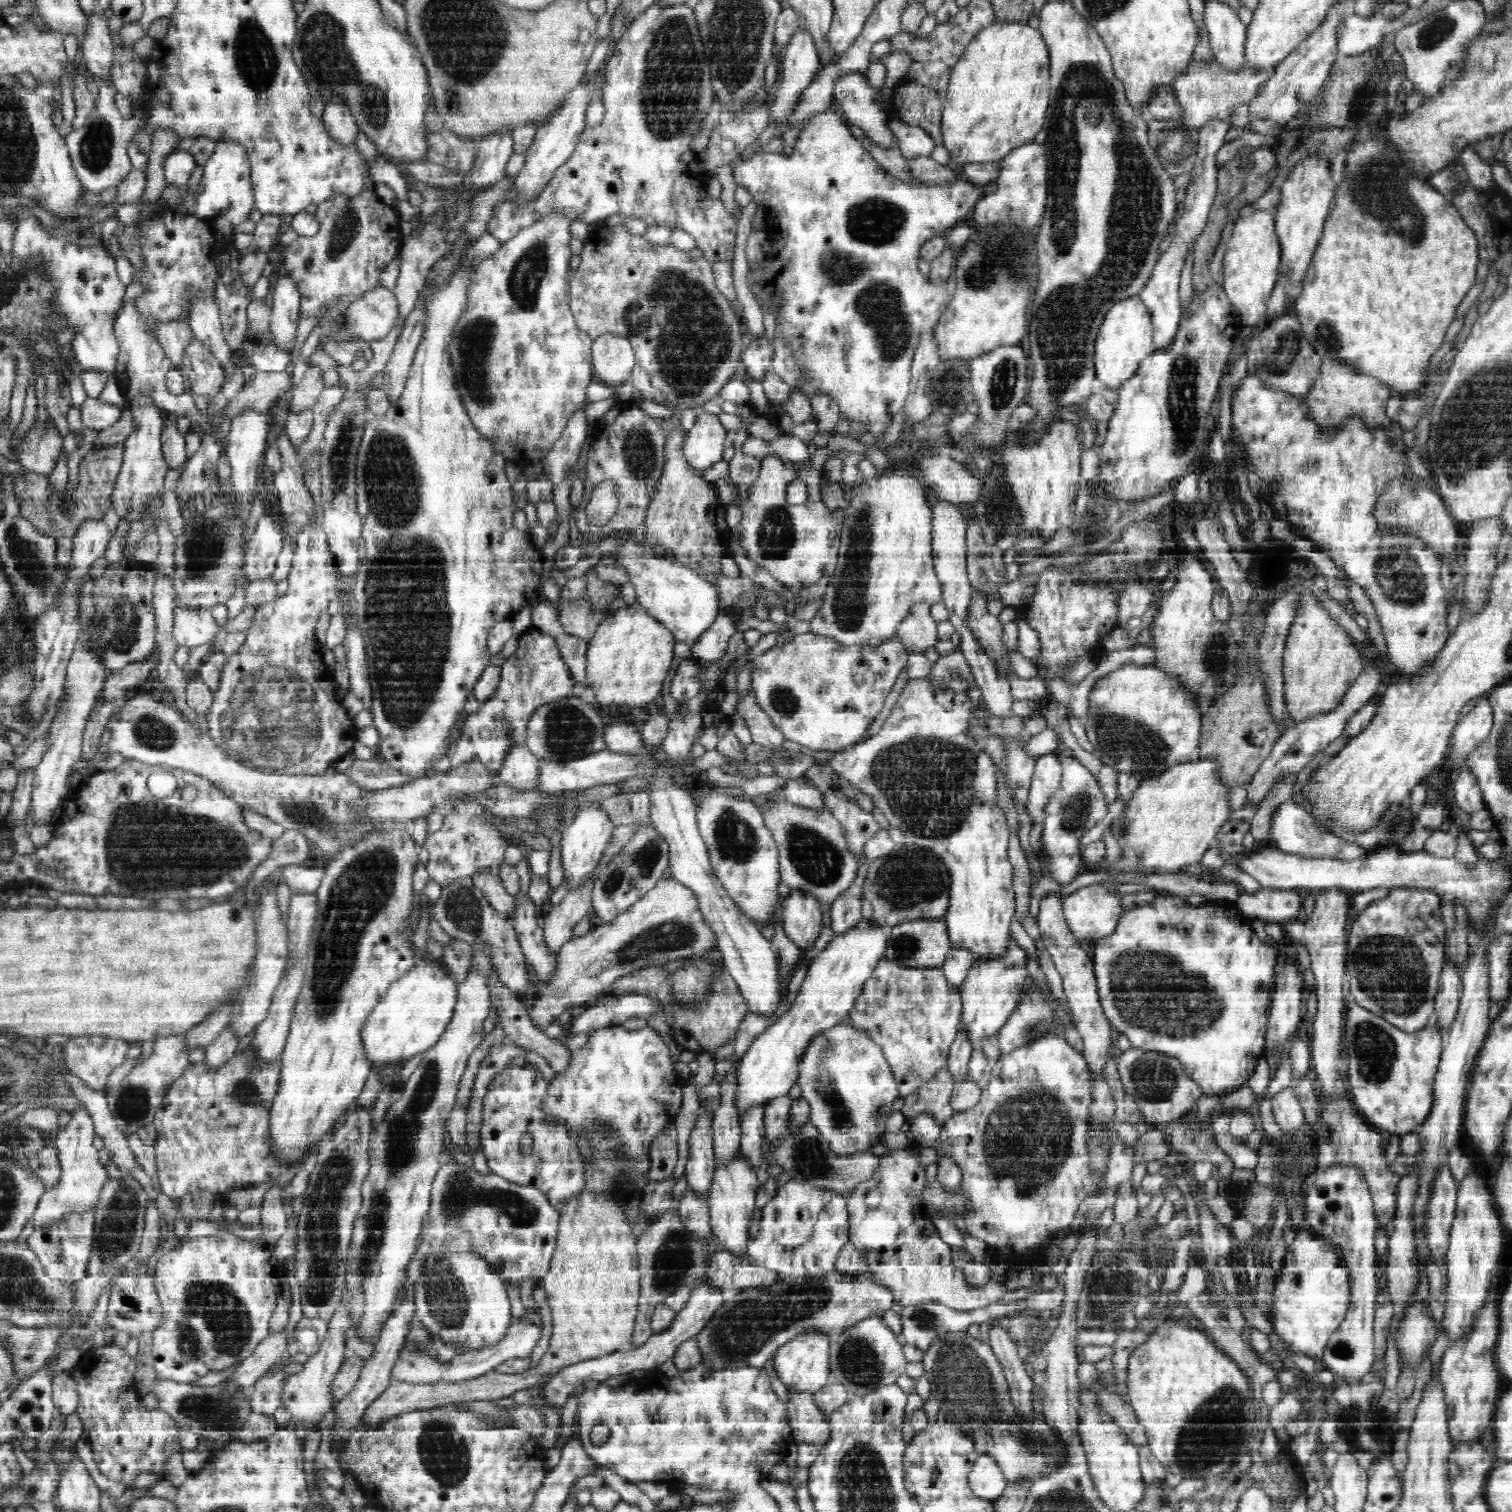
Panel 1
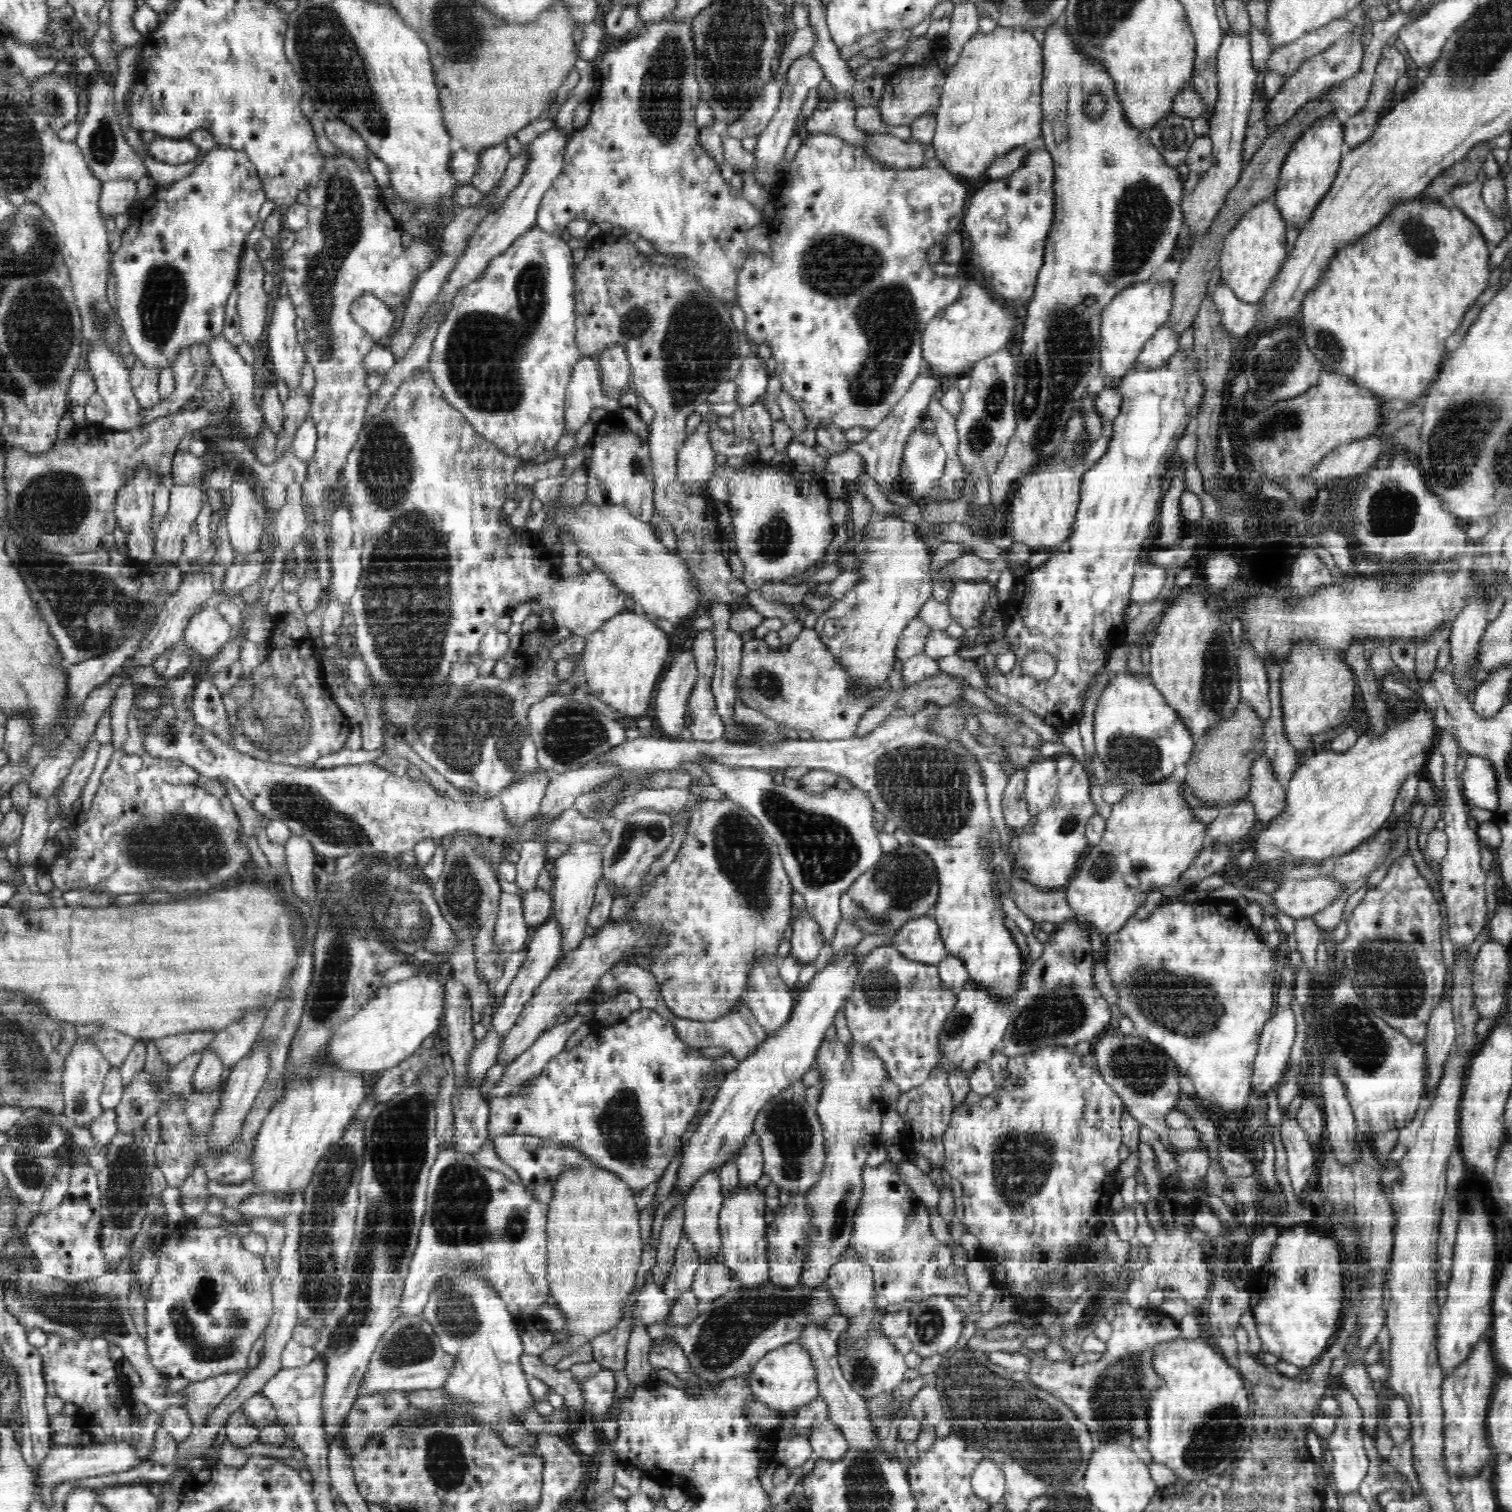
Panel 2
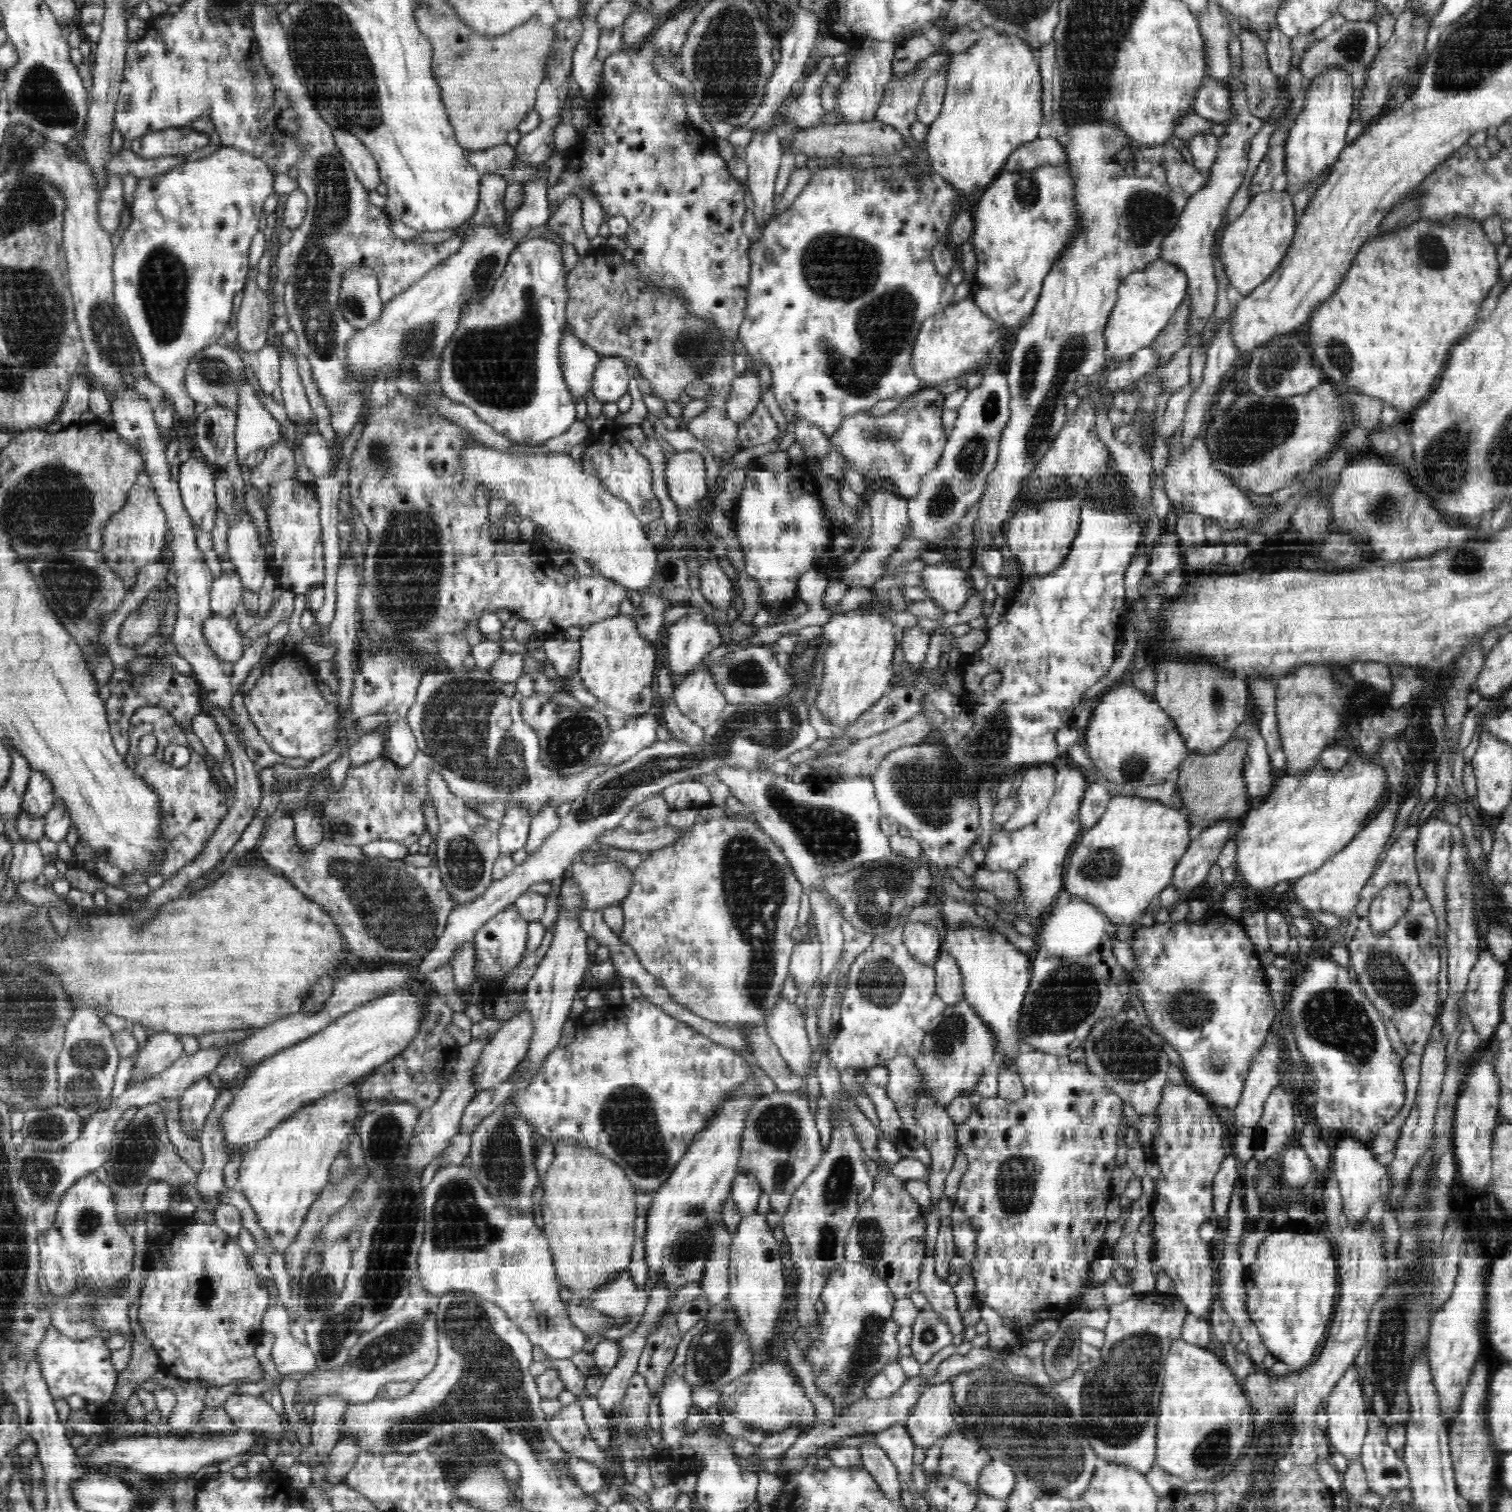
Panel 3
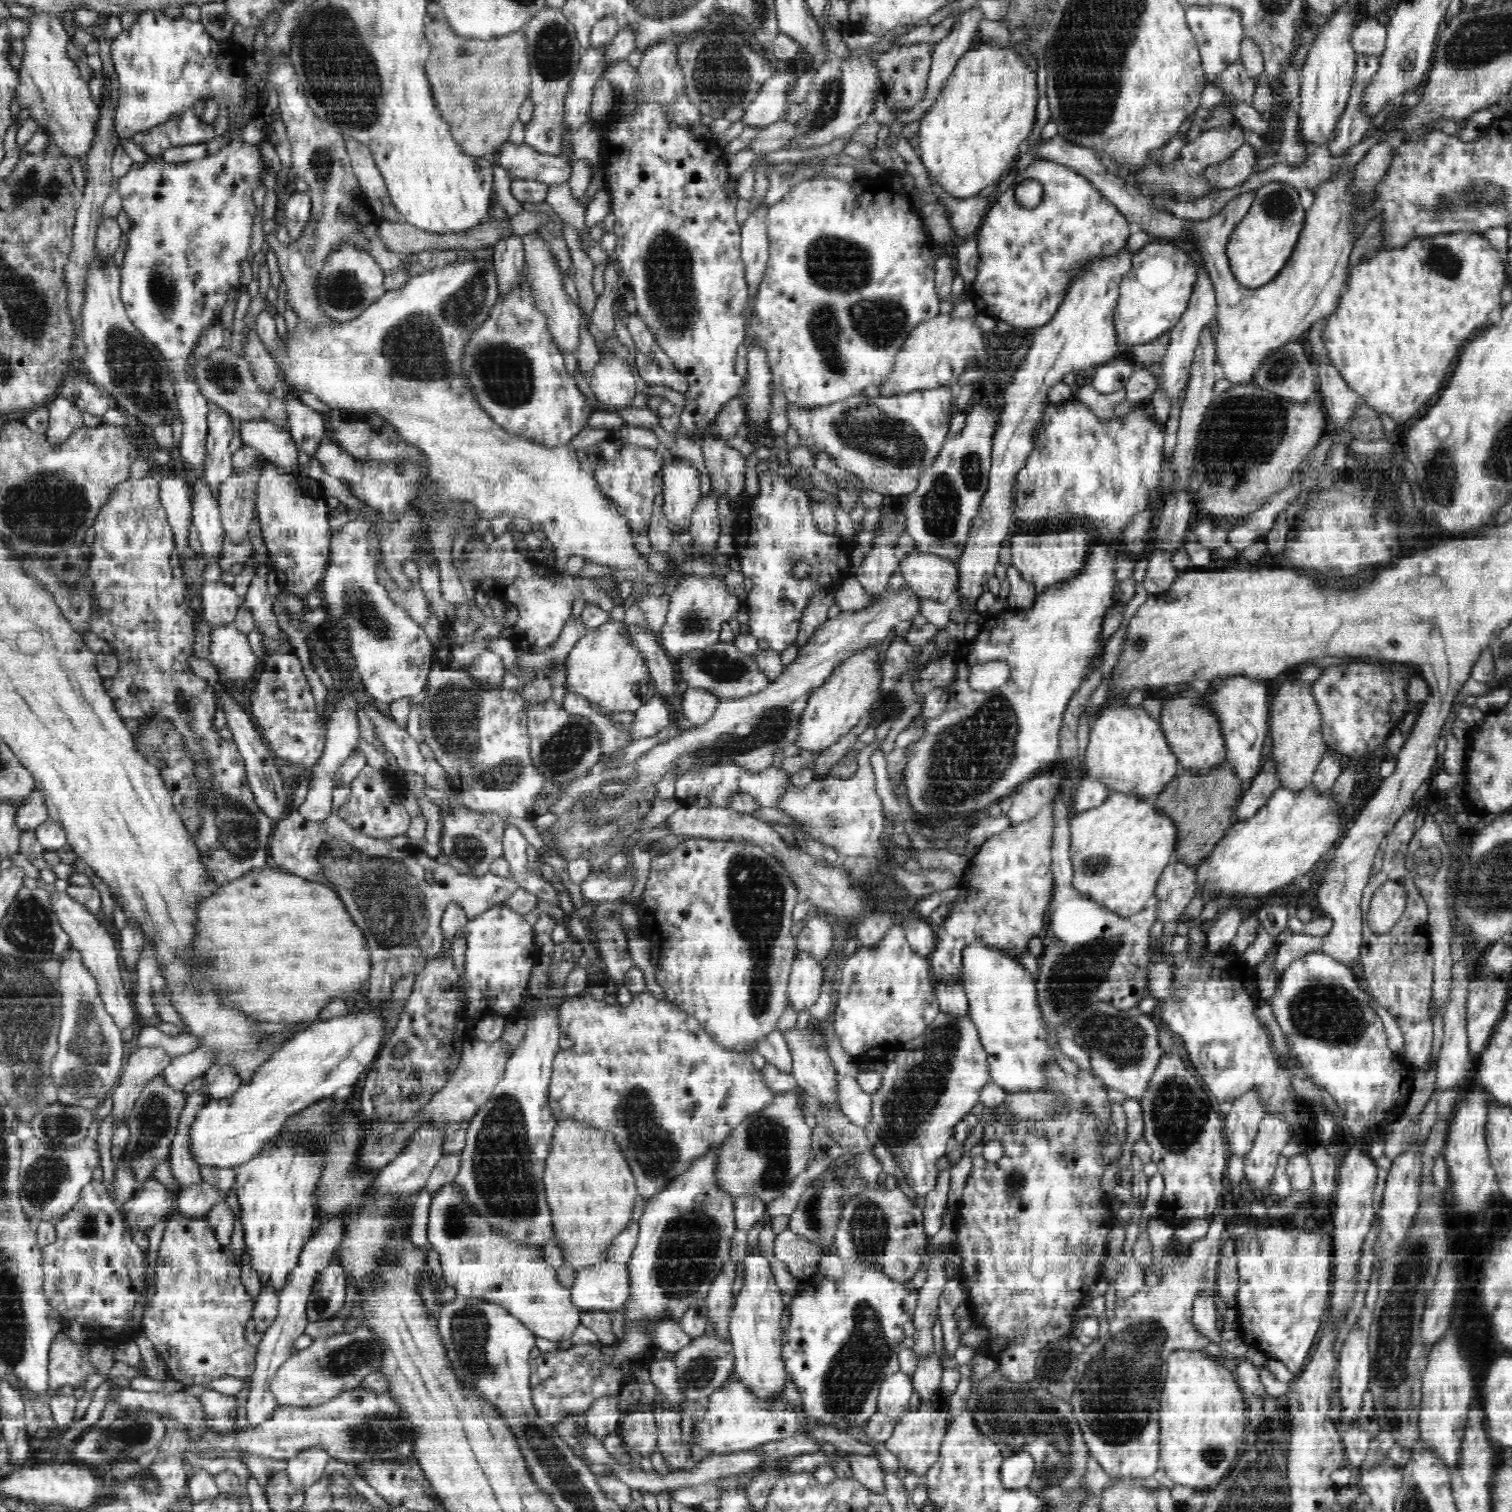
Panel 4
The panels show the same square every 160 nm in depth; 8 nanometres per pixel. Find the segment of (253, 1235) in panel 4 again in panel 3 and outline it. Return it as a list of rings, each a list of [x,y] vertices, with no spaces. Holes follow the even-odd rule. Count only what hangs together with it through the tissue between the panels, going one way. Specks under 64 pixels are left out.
[[[356,1084],[333,1091],[334,1094],[325,1094],[326,1098],[318,1098],[318,1102],[312,1101],[309,1105],[298,1109],[298,1114],[294,1114],[294,1118],[285,1118],[282,1126],[274,1127],[268,1136],[254,1142],[250,1145],[250,1150],[243,1154],[238,1182],[242,1192],[250,1200],[250,1205],[256,1208],[258,1220],[262,1228],[268,1232],[269,1240],[272,1240],[272,1244],[278,1250],[288,1249],[297,1240],[300,1224],[306,1222],[306,1216],[313,1207],[313,1202],[317,1201],[321,1192],[329,1184],[330,1166],[333,1165],[338,1154],[345,1149],[348,1137],[353,1134],[363,1115]]]

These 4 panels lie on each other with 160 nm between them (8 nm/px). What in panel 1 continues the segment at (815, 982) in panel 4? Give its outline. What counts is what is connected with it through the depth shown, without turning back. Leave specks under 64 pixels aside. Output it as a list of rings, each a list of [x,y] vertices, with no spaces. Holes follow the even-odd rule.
[[[791,889],[782,900],[782,926],[790,940],[802,950],[814,945],[822,925],[822,905],[812,893]]]

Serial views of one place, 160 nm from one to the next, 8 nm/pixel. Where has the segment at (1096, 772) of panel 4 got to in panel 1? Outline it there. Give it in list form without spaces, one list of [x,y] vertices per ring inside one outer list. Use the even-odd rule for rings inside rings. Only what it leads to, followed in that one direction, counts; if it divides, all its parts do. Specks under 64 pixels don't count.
[[[1126,664],[1104,678],[1100,678],[1090,692],[1090,708],[1085,719],[1088,741],[1094,747],[1094,755],[1114,770],[1134,775],[1138,780],[1159,777],[1171,766],[1197,761],[1201,738],[1199,702],[1180,686],[1178,678],[1164,674],[1154,665]]]

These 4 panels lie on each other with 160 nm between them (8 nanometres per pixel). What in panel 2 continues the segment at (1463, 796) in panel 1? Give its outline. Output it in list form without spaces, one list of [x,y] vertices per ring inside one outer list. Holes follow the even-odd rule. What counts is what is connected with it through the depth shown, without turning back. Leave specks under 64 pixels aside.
[[[1470,754],[1466,758],[1465,770],[1461,773],[1461,787],[1465,803],[1471,809],[1497,810],[1497,771],[1493,763],[1481,755]]]

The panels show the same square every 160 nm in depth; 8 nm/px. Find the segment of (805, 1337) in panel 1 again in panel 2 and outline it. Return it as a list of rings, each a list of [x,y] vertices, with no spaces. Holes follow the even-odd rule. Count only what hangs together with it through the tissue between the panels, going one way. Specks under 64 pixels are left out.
[[[798,1341],[768,1352],[766,1356],[762,1357],[762,1360],[756,1363],[748,1375],[750,1375],[748,1383],[750,1383],[752,1397],[753,1394],[756,1394],[756,1398],[760,1402],[768,1404],[769,1408],[778,1410],[782,1416],[786,1416],[792,1409],[808,1405],[810,1401],[820,1395],[812,1357]]]

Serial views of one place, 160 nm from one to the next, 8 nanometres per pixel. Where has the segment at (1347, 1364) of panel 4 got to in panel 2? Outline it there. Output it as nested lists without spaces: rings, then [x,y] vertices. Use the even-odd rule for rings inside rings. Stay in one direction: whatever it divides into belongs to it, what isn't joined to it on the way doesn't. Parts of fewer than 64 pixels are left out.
[[[1339,1386],[1336,1389],[1340,1389],[1336,1399],[1338,1402],[1342,1402],[1342,1416],[1340,1416],[1340,1420],[1336,1419],[1334,1424],[1335,1432],[1328,1439],[1326,1448],[1330,1449],[1333,1454],[1333,1462],[1328,1466],[1330,1480],[1336,1485],[1338,1496],[1341,1498],[1348,1492],[1359,1490],[1364,1476],[1368,1474],[1368,1464],[1370,1462],[1366,1452],[1364,1452],[1362,1434],[1360,1434],[1360,1428],[1363,1428],[1364,1413],[1360,1408],[1359,1402],[1345,1387]]]

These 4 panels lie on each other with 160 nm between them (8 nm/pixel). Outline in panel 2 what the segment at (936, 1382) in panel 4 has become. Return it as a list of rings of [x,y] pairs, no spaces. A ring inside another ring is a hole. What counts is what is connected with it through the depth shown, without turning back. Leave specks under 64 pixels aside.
[[[929,1297],[914,1304],[909,1309],[910,1320],[905,1336],[911,1341],[916,1354],[924,1358],[934,1354],[943,1354],[956,1345],[962,1328],[964,1328],[965,1313],[956,1307],[948,1297]]]

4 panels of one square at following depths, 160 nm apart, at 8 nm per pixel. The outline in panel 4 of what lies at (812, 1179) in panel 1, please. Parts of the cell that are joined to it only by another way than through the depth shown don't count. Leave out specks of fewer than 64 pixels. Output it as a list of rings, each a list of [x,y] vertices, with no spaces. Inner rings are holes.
[[[796,1090],[784,1091],[766,1108],[750,1113],[730,1132],[720,1148],[715,1170],[720,1190],[734,1198],[750,1194],[766,1204],[779,1198],[783,1194],[780,1188],[784,1188],[784,1180],[790,1184],[807,1170],[813,1129],[804,1117]]]

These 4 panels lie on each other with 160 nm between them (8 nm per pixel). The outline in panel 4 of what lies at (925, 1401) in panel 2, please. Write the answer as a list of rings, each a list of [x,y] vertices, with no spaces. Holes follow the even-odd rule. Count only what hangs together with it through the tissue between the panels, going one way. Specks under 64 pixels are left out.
[[[941,1389],[936,1391],[927,1403],[922,1403],[916,1410],[902,1415],[895,1424],[892,1437],[883,1442],[885,1447],[895,1454],[899,1463],[906,1467],[906,1472],[914,1472],[920,1477],[925,1475],[938,1460],[939,1447],[944,1440],[946,1430],[950,1427],[948,1426],[948,1420],[950,1420],[948,1406],[950,1406],[948,1394]]]

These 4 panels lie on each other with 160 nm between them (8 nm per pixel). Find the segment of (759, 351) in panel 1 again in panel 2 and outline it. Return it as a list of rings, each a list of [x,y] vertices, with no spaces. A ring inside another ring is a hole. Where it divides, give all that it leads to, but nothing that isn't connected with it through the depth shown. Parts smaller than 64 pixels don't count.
[[[752,352],[742,359],[739,373],[734,378],[738,392],[736,401],[739,407],[749,408],[760,396],[767,396],[769,383],[766,362]]]

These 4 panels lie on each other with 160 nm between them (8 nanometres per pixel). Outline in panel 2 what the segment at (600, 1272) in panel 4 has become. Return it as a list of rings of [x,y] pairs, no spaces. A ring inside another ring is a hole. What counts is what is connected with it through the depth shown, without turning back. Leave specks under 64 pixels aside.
[[[645,1271],[646,1282],[639,1300],[634,1303],[634,1320],[642,1321],[645,1325],[664,1322],[670,1318],[670,1305],[668,1296],[663,1292],[652,1278],[652,1275]]]

